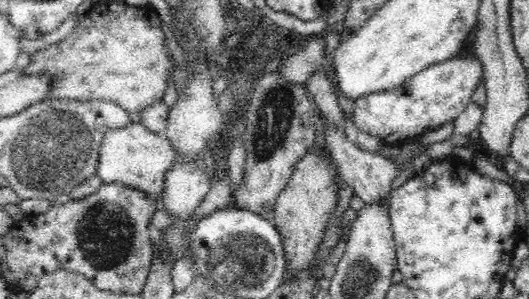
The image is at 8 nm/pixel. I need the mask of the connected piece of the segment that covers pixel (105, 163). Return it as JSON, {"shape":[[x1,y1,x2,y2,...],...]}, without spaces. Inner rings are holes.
{"shape":[[131,122,123,129,111,129,105,133,103,143,99,148,96,175,104,183,120,183,132,188,137,188,149,198,157,202,157,209,163,207,160,203,160,195,164,188,164,177,166,171,176,162,178,156,175,146,160,135,151,133,140,123]]}

